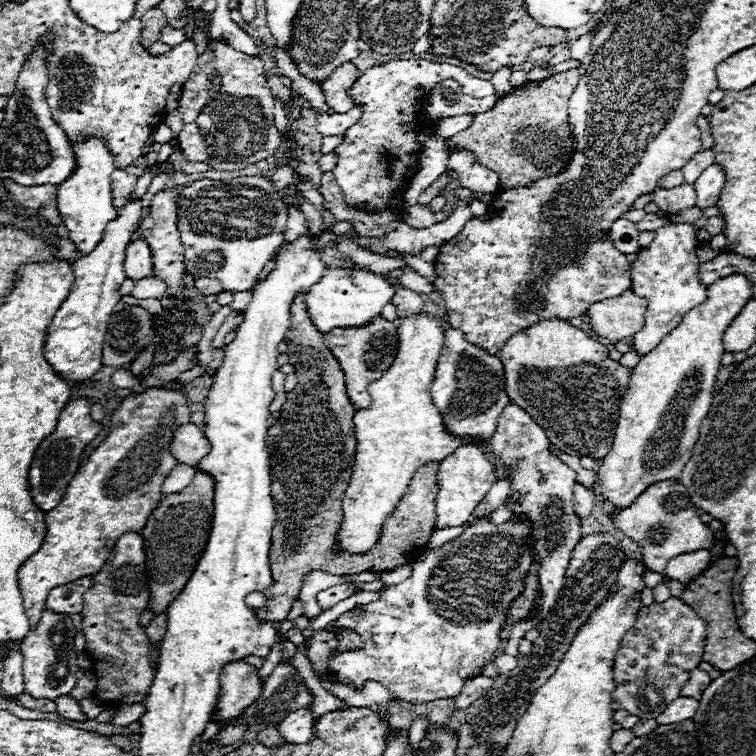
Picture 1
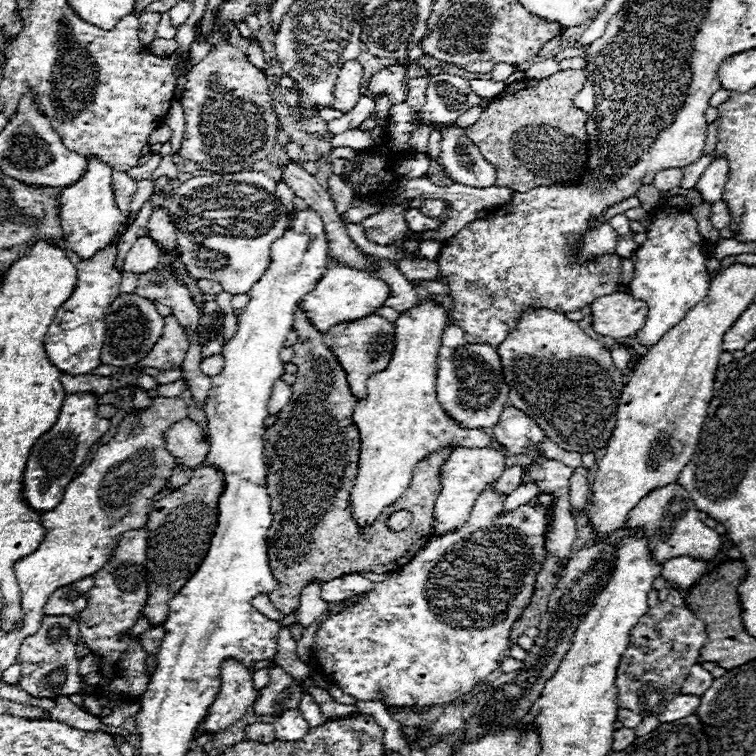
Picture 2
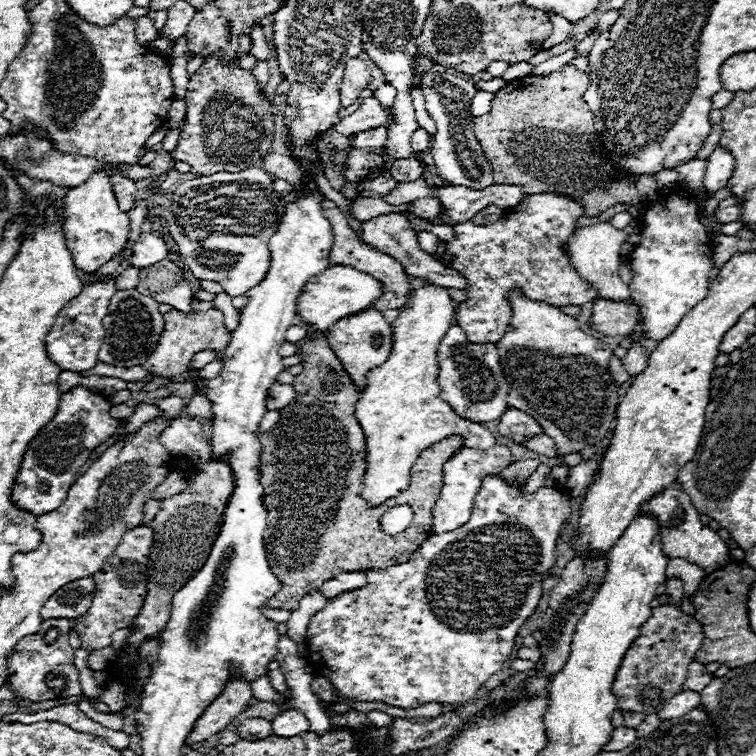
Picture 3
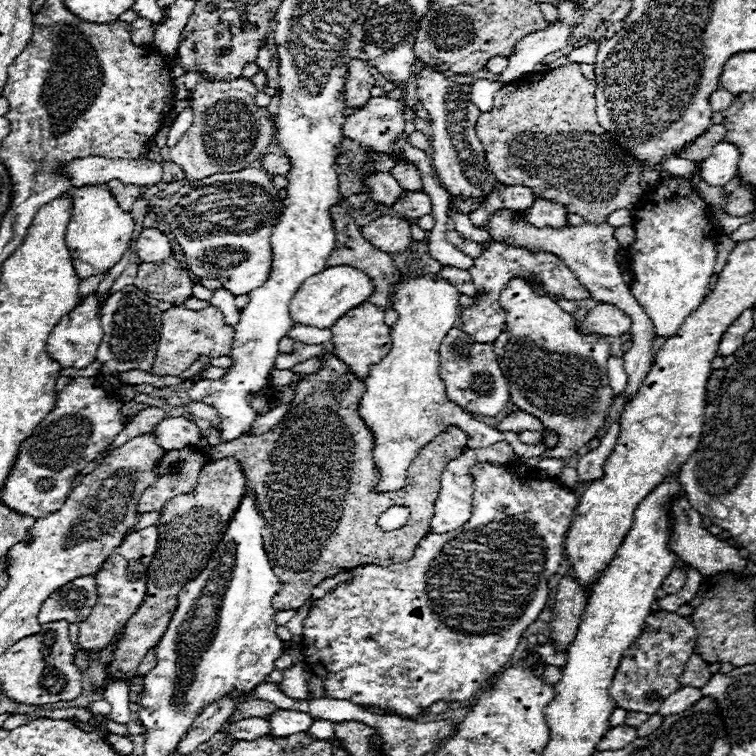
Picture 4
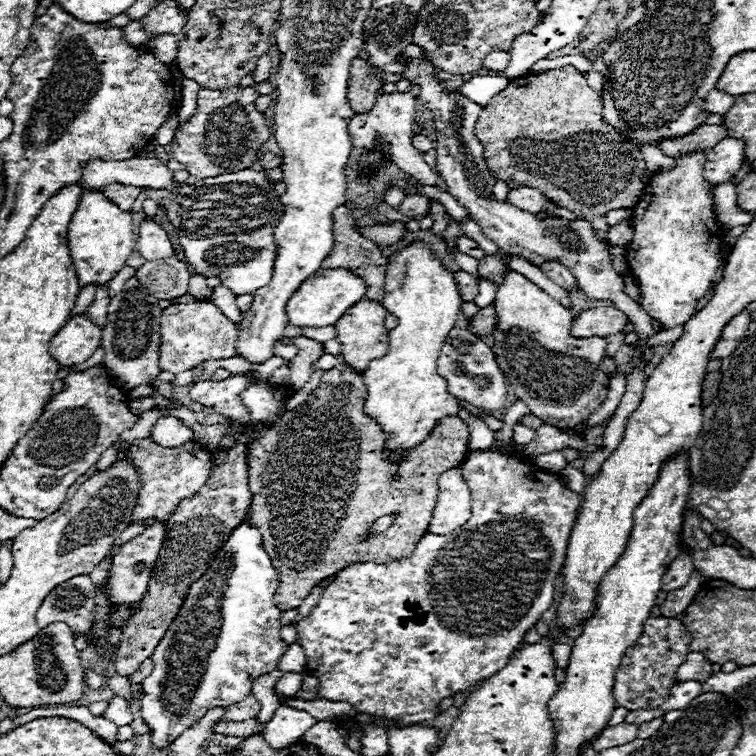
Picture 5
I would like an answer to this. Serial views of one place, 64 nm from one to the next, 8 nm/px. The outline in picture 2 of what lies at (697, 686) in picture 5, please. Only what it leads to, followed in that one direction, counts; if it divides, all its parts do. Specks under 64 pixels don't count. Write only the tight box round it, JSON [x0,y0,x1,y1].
[658,694,700,722]

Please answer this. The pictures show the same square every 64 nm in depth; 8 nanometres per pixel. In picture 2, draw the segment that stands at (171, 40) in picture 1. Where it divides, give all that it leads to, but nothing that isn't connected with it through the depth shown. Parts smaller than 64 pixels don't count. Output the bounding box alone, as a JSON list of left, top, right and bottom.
[156,14,176,38]

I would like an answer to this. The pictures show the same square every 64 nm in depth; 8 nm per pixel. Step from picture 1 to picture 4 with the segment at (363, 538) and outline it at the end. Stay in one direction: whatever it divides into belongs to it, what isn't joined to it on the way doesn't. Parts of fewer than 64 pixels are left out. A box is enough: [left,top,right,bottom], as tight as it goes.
[358,272,558,490]

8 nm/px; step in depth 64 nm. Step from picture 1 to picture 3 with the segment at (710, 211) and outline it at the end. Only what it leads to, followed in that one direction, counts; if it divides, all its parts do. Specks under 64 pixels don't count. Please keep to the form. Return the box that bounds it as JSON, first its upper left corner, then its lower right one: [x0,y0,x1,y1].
[716,196,742,224]

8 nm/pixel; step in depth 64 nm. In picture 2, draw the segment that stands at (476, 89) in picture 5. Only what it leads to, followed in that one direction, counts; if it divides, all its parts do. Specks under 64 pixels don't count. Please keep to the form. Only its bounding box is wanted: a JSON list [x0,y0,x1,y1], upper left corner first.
[456,106,484,126]

